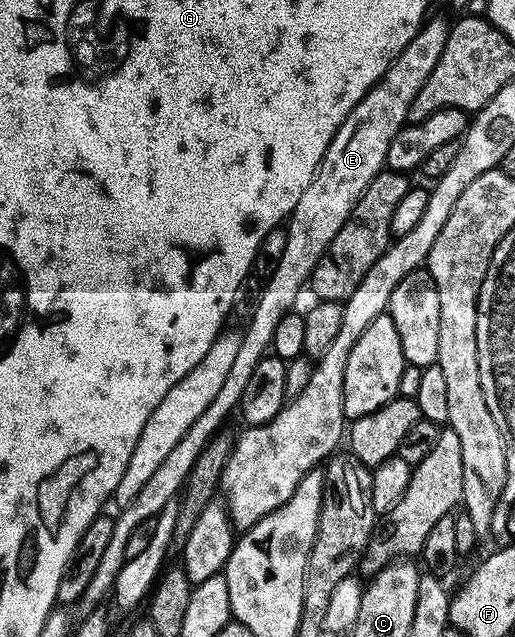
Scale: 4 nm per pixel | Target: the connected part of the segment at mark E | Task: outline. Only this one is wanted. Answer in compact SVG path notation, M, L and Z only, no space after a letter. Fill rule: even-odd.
M428 18L419 31L401 49L401 53L393 61L393 65L371 86L369 93L349 113L349 117L339 126L339 132L333 137L325 157L321 161L315 180L301 193L301 201L293 209L293 213L286 220L287 240L285 253L281 253L281 261L266 276L262 284L262 291L256 303L255 312L252 313L247 328L241 331L241 349L237 349L237 357L233 361L233 369L229 369L225 377L225 385L221 385L221 393L209 401L205 413L193 421L189 433L177 441L173 453L157 465L153 477L141 485L137 497L132 503L122 508L120 515L114 516L113 537L105 553L101 553L101 562L93 573L93 578L86 585L80 598L75 604L76 616L83 618L89 613L98 610L105 595L112 592L117 573L121 573L125 557L125 541L134 531L144 526L146 519L151 519L171 498L182 492L184 484L193 469L197 457L214 435L224 426L223 421L238 408L241 397L245 393L245 385L249 385L249 377L253 377L253 369L271 351L273 329L277 329L277 321L285 317L288 311L296 306L299 299L299 290L308 286L313 269L317 261L327 253L327 247L337 237L337 229L345 225L349 213L353 213L353 205L365 193L365 189L384 170L389 141L407 123L409 105L413 105L413 97L421 93L421 85L429 81L429 73L433 73L433 65L441 61L441 49L445 49L445 41L451 32L451 23L448 20Z

